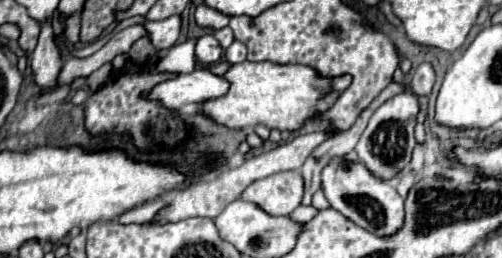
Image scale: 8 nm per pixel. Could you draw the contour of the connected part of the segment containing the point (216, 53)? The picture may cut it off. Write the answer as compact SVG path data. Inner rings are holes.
M206 34L198 40L196 44L196 60L200 66L210 66L210 64L216 64L222 56L222 48L218 44L218 40L212 36L212 34Z

